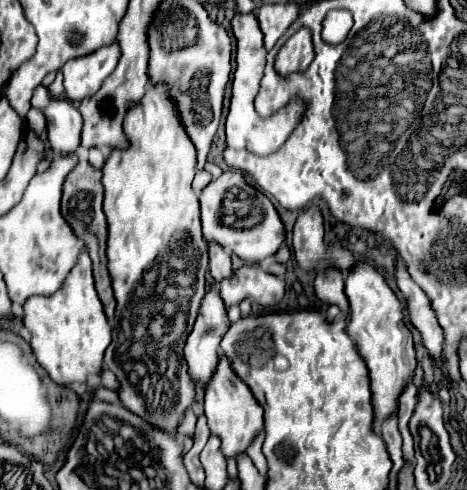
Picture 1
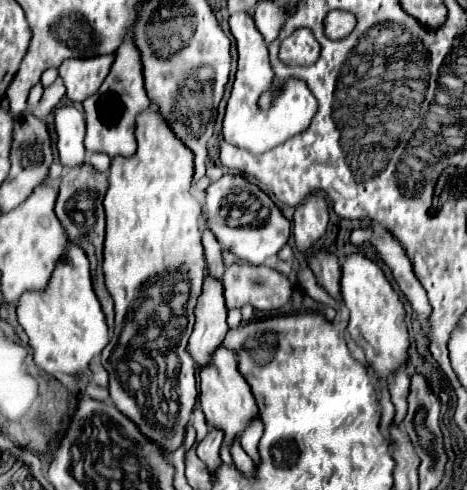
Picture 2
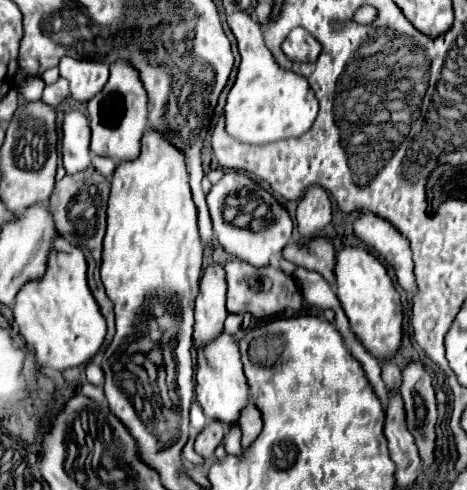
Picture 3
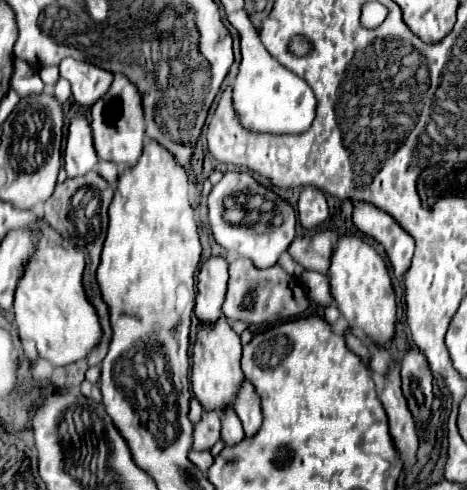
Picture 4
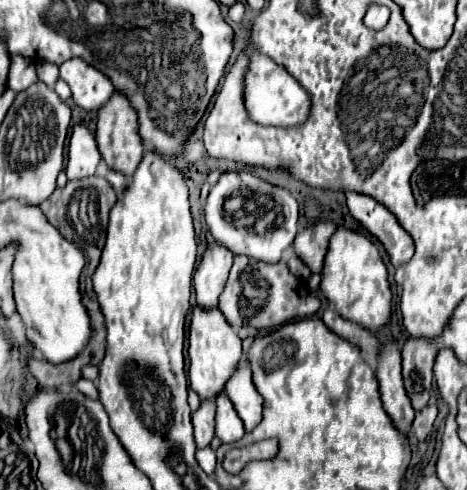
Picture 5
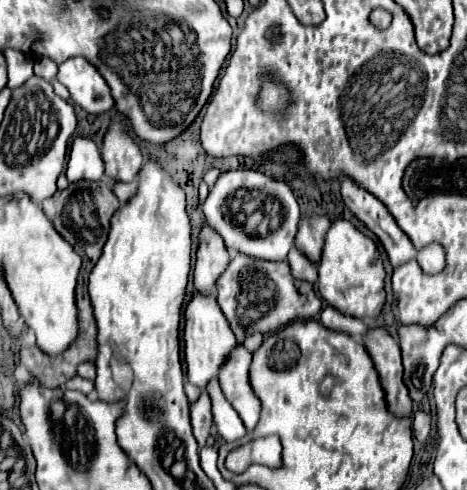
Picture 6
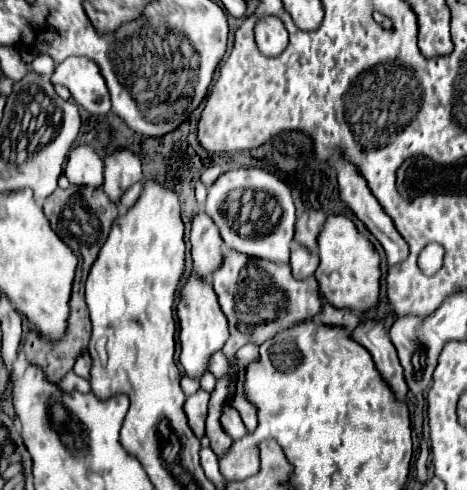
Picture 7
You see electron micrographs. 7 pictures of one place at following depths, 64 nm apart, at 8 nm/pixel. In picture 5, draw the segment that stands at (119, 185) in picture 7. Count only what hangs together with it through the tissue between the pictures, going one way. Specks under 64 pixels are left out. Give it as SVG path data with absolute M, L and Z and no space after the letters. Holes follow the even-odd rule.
M114 90L112 100L108 100L108 104L104 104L104 108L98 110L96 144L98 144L98 150L104 158L104 162L108 164L108 168L118 170L124 176L132 176L132 172L140 164L144 148L142 148L142 140L140 140L140 134L138 134L136 110L132 108L132 104L128 104L128 96L124 96L124 92Z

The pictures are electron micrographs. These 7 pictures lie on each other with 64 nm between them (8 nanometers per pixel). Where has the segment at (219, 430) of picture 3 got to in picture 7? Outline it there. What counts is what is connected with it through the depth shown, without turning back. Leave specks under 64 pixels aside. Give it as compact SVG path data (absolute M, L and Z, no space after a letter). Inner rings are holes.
M198 390L194 396L188 396L184 404L184 412L188 416L188 424L196 438L202 438L206 432L206 416L208 416L208 400L210 394L204 390Z

